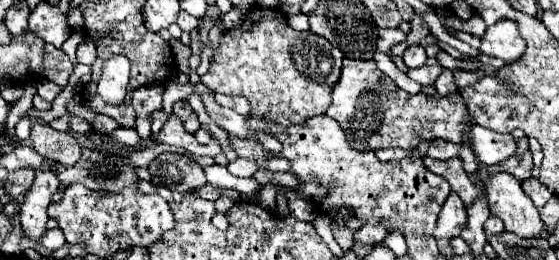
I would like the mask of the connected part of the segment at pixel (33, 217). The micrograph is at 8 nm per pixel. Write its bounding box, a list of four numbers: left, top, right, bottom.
[20,165,60,241]

